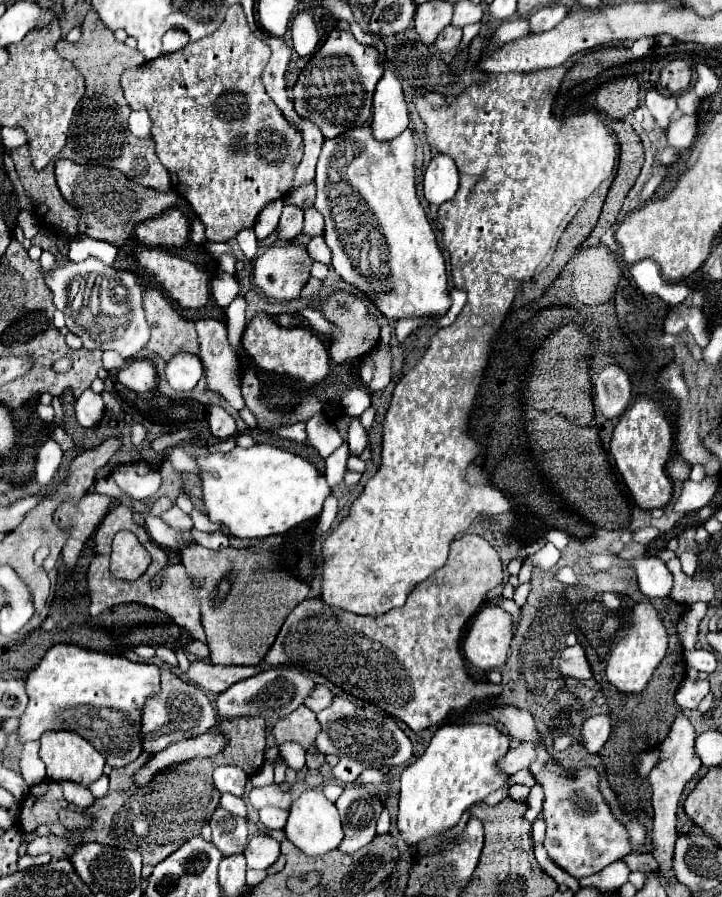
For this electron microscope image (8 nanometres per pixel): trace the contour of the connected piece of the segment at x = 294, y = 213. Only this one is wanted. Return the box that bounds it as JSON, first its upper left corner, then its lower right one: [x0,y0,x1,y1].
[279,206,303,242]

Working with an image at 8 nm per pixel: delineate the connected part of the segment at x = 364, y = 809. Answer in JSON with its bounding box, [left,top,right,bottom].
[335,786,383,854]

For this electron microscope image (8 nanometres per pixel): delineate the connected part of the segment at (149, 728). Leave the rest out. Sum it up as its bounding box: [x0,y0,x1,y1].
[143,668,215,754]

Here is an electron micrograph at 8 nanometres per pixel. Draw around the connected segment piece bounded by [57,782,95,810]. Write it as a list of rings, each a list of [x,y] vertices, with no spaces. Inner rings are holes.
[[[57,782],[61,788],[63,788],[63,794],[65,794],[65,800],[79,806],[81,810],[85,810],[87,806],[93,804],[93,796],[91,792],[85,788],[85,786],[79,786],[77,782]]]

